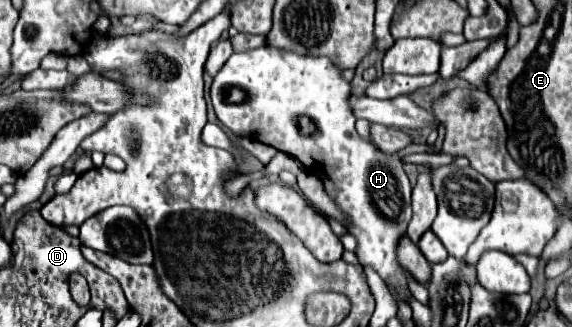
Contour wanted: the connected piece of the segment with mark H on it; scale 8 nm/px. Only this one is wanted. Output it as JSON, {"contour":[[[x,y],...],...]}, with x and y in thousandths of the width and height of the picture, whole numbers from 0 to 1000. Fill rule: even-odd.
{"contour":[[[467,138],[435,150],[425,162],[407,162],[397,180],[397,193],[383,211],[383,223],[372,235],[372,260],[369,260],[369,309],[372,309],[379,364],[418,419],[442,419],[453,437],[474,443],[495,468],[512,474],[533,505],[540,529],[554,535],[565,554],[568,584],[586,609],[586,621],[614,670],[614,694],[607,700],[628,737],[628,761],[624,761],[628,804],[649,810],[666,841],[670,859],[684,859],[694,896],[705,914],[712,914],[715,884],[712,884],[705,823],[694,804],[691,755],[694,755],[698,725],[712,706],[712,682],[719,670],[719,566],[698,492],[698,474],[666,468],[663,456],[652,450],[652,437],[631,431],[631,419],[621,401],[624,358],[617,352],[614,315],[610,315],[614,291],[617,291],[614,248],[600,242],[600,211],[579,180],[537,174],[537,168],[523,168],[512,156],[467,144]],[[404,272],[421,272],[428,284],[428,309],[404,315],[400,309]],[[526,352],[537,352],[540,364],[551,370],[551,388],[554,388],[551,407],[530,413],[523,401],[519,358]]]}

